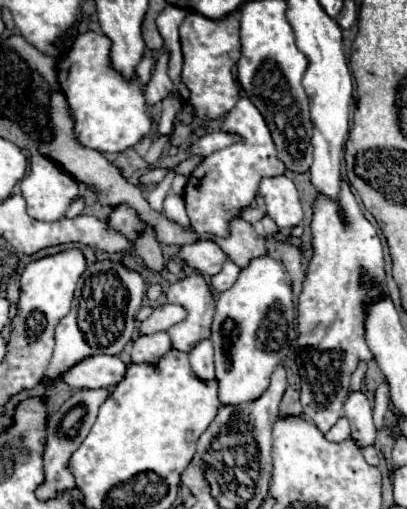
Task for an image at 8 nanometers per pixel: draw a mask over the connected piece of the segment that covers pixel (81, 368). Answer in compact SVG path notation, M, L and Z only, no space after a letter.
M90 355L76 363L76 367L70 367L60 379L72 389L98 389L114 387L124 373L126 365L116 355Z

